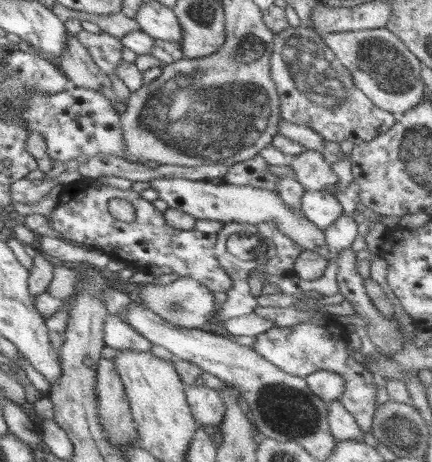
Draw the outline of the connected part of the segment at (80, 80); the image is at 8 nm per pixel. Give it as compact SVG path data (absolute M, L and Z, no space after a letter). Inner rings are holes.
M68 33L66 49L59 57L59 65L72 86L94 89L108 97L117 112L121 114L125 111L126 103L118 100L108 74L93 63L87 48L81 45L73 33Z

